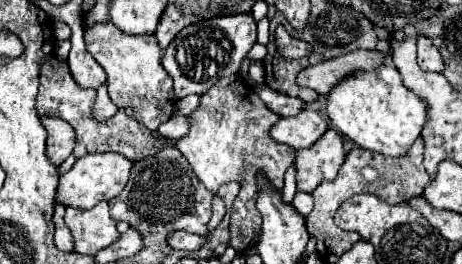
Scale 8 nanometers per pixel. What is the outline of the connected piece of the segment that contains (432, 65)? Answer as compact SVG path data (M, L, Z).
M419 37L417 39L417 61L419 67L423 71L435 71L435 73L443 73L443 59L441 53L437 51L437 47L431 43L429 37Z

